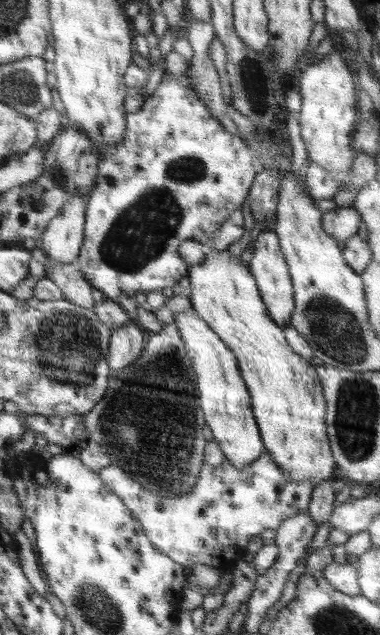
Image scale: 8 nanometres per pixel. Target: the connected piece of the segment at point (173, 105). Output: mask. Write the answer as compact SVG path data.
M186 71L180 78L172 78L168 72L165 72L153 95L144 101L143 107L140 107L135 113L127 113L126 129L123 133L122 142L114 148L108 146L99 153L94 188L92 188L87 201L84 239L76 263L81 269L82 278L86 278L86 283L90 284L92 289L102 292L106 299L116 301L120 297L134 297L140 292L148 293L167 287L172 288L176 285L190 271L190 267L182 261L178 253L181 241L194 240L204 245L205 248L227 249L245 233L242 209L244 208L244 200L249 196L253 180L257 176L256 172L258 172L257 166L252 162L253 154L240 135L226 131L220 124L219 118L214 117L208 106L198 98L187 74Z

